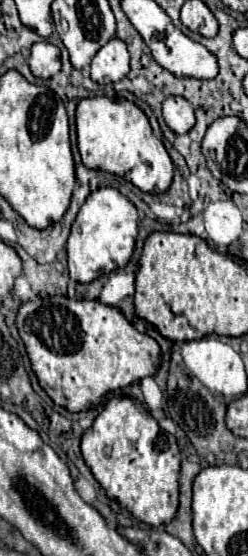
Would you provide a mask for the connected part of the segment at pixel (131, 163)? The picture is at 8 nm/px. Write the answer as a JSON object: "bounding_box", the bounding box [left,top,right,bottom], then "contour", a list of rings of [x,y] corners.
{"bounding_box":[76,97,174,195],"contour":[[[94,97],[82,99],[76,109],[78,149],[82,163],[88,169],[100,169],[112,175],[120,175],[140,191],[160,195],[168,191],[172,183],[174,165],[166,153],[164,143],[152,133],[148,117],[132,101]]]}

